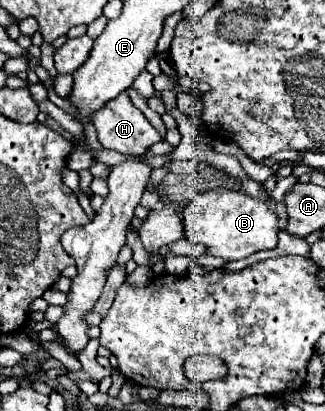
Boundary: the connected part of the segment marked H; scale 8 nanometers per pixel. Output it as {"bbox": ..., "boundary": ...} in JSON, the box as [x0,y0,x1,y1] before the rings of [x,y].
{"bbox":[94,94,162,156],"boundary":[[[128,94],[116,96],[100,112],[96,112],[96,116],[94,116],[94,128],[98,132],[98,140],[100,140],[102,148],[116,150],[116,152],[126,154],[126,156],[144,156],[144,154],[148,154],[148,150],[150,150],[152,144],[156,144],[156,142],[162,140],[162,134],[130,102]]]}

